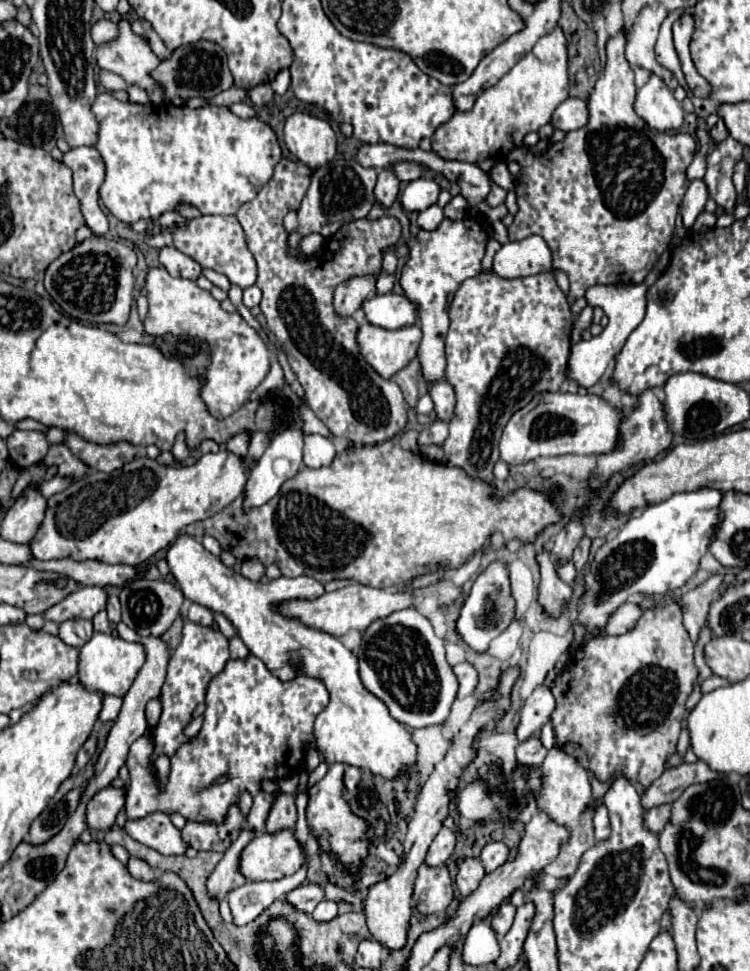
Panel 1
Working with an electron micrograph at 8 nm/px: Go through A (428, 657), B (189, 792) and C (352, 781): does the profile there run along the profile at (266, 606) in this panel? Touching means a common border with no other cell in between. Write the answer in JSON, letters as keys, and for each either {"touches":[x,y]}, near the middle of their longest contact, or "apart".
{"A":{"touches":[378,697]},"B":{"touches":[294,677]},"C":{"touches":[356,766]}}

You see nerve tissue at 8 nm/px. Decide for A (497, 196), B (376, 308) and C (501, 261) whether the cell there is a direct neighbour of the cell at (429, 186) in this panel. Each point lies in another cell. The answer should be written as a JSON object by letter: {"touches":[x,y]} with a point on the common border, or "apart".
{"A":"apart","B":"apart","C":"apart"}

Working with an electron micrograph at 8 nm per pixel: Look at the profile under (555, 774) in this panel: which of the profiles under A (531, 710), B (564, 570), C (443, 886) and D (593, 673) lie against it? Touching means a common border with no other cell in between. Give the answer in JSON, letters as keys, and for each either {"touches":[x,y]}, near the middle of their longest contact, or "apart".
{"A":"apart","B":"apart","C":"apart","D":{"touches":[572,756]}}

